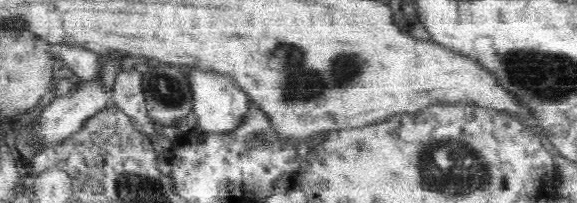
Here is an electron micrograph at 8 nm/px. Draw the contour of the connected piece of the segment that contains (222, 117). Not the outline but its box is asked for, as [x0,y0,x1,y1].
[188,69,251,137]

